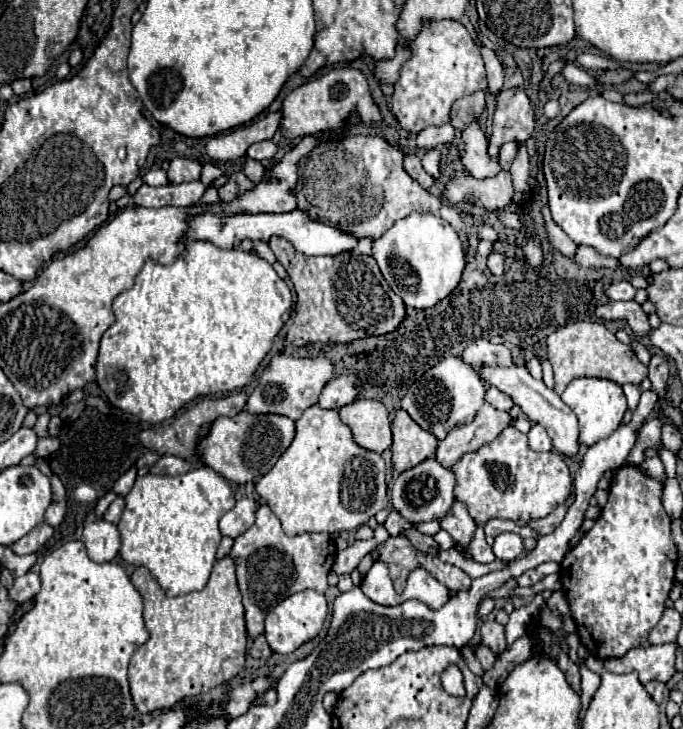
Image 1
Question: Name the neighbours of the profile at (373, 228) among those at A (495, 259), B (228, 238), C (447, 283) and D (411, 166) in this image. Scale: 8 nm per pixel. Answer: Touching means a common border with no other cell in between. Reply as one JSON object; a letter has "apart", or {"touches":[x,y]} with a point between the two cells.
{"A":"apart","B":{"touches":[327,223]},"C":{"touches":[435,216]},"D":{"touches":[411,176]}}

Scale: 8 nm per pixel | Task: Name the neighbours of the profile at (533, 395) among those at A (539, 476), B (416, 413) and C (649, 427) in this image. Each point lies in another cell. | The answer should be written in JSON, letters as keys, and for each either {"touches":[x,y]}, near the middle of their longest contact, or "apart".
{"A":{"touches":[558,452]},"B":{"touches":[481,378]},"C":"apart"}

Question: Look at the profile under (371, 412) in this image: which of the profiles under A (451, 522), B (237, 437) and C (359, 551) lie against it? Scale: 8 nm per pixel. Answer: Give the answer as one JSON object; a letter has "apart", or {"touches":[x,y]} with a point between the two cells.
{"A":"apart","B":"apart","C":"apart"}

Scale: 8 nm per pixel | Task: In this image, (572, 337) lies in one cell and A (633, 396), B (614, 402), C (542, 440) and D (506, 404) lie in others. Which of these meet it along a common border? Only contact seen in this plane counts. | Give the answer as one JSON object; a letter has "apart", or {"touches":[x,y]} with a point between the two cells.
{"A":{"touches":[630,383]},"B":{"touches":[592,376]},"C":"apart","D":"apart"}

